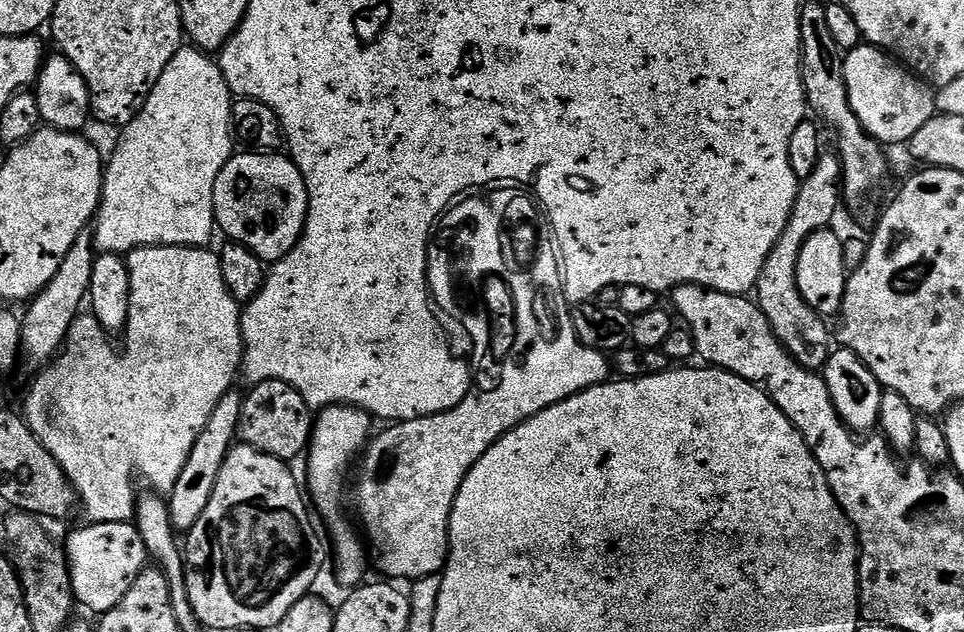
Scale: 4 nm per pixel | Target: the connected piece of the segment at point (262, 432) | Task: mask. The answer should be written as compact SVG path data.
M267 380L255 385L249 396L243 397L244 405L240 411L240 421L236 427L239 443L248 444L267 456L285 462L292 462L295 456L303 457L312 438L314 423L313 409L286 382Z

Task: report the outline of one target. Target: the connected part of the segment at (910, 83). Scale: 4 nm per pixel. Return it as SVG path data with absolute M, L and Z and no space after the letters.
M861 44L845 53L848 104L872 139L884 146L906 144L934 116L935 91L919 77L896 63L887 53L869 44Z

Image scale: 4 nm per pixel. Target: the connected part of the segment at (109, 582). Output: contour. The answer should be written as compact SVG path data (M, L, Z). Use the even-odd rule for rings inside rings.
M130 522L89 523L88 528L80 528L68 536L66 559L68 577L72 584L75 603L89 608L95 614L103 614L118 602L134 586L138 574L149 563L149 554L135 525Z

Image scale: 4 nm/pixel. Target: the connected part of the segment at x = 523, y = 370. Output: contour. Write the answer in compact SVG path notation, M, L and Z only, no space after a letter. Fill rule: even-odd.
M547 305L537 311L536 317L520 331L518 347L512 356L513 360L508 360L508 368L504 368L504 384L500 384L496 392L478 398L467 396L458 402L458 406L442 414L393 423L385 427L388 428L385 432L377 431L369 439L359 461L360 469L359 464L355 469L356 508L364 523L363 535L375 553L375 563L377 560L381 570L388 575L385 577L396 582L413 582L443 573L448 562L448 523L452 507L466 474L470 474L478 458L482 458L482 454L486 454L486 450L490 450L490 446L494 446L494 442L501 440L507 432L534 418L534 414L562 402L565 396L603 384L610 376L609 357L580 342L571 315L558 318ZM432 428L437 428L440 433L432 436Z

